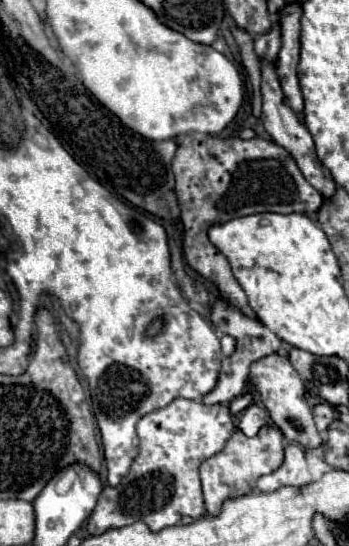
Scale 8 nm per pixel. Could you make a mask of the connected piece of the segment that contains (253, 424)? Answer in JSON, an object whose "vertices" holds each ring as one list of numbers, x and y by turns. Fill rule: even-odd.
{"vertices":[[250,405,246,407,242,413,240,413,240,423,238,423,238,429,248,435,248,437,254,437,264,425,268,425,270,419,268,419,268,411,262,407,262,405]]}

